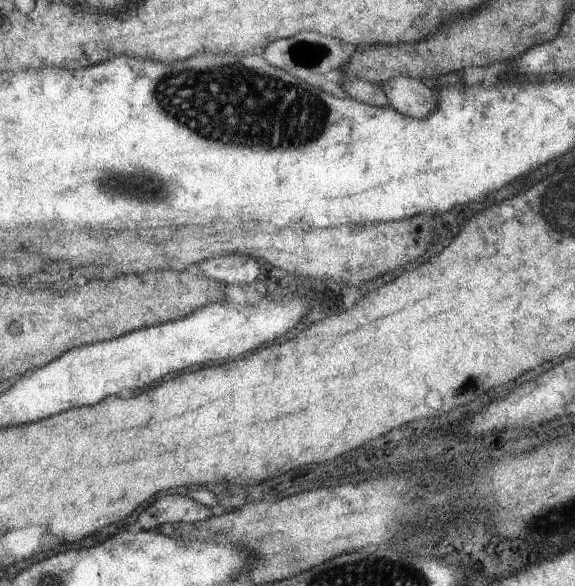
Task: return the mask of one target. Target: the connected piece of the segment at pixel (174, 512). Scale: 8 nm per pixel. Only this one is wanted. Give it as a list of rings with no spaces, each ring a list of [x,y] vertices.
[[[164,496],[150,504],[142,514],[138,516],[136,528],[142,531],[150,531],[164,523],[195,523],[208,520],[212,516],[212,510],[194,502],[186,496]]]

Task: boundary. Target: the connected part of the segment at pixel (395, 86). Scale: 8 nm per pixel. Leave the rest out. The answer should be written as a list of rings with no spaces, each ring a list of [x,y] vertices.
[[[398,77],[381,86],[394,110],[400,114],[426,118],[436,108],[437,90],[426,87],[420,79]]]

